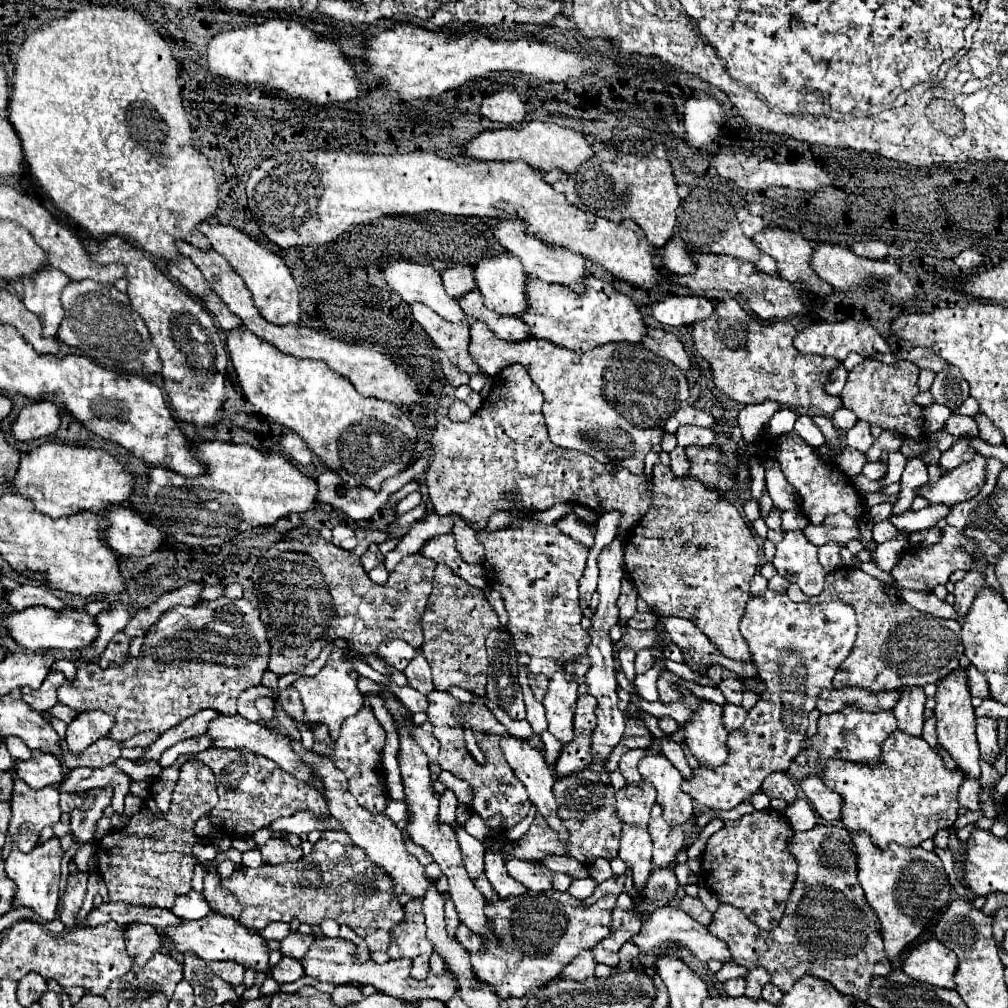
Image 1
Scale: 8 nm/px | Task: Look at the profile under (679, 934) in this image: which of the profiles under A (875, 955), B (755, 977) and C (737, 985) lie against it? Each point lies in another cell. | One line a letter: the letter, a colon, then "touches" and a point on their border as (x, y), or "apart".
A: touches (722, 940)
B: apart
C: apart

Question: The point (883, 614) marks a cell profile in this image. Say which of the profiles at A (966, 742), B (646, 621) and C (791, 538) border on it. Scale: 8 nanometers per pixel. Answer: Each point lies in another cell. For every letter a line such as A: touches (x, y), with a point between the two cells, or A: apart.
A: touches (949, 672)
B: apart
C: touches (805, 593)

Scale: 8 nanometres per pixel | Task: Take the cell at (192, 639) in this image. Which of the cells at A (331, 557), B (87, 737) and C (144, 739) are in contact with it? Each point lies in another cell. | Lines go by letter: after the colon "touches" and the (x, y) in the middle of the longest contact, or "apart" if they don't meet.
A: touches (266, 635)
B: touches (105, 713)
C: touches (140, 733)

